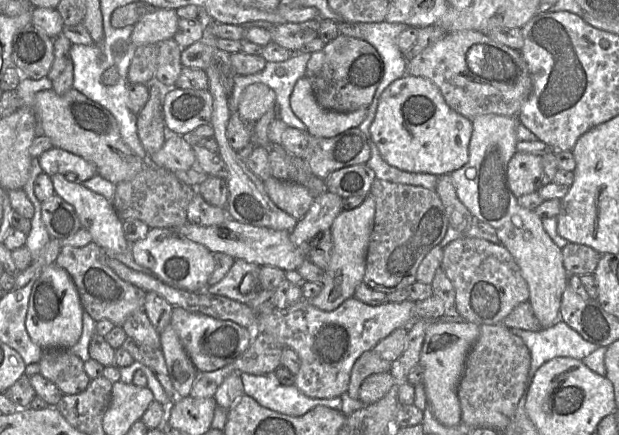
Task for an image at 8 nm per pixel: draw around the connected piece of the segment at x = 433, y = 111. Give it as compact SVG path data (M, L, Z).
M406 75L382 93L370 134L382 159L410 173L451 174L469 160L472 123L453 111L431 81Z

